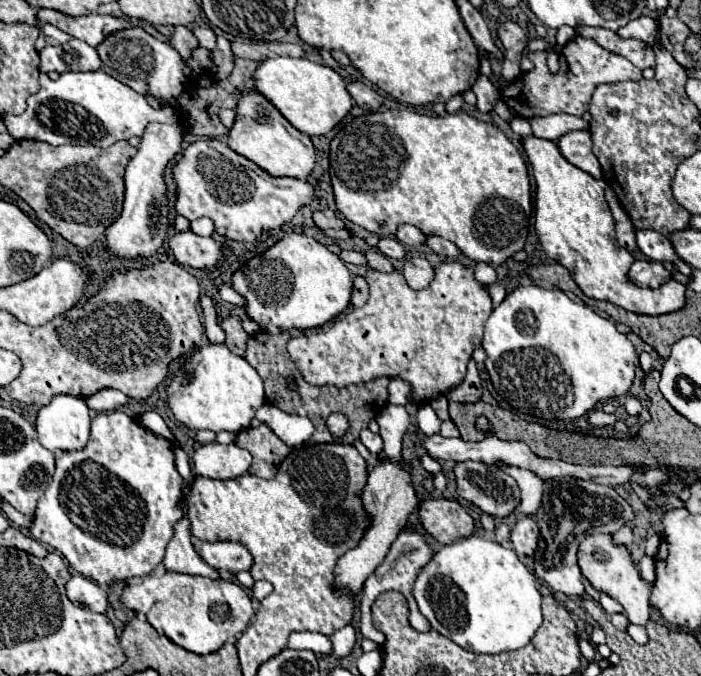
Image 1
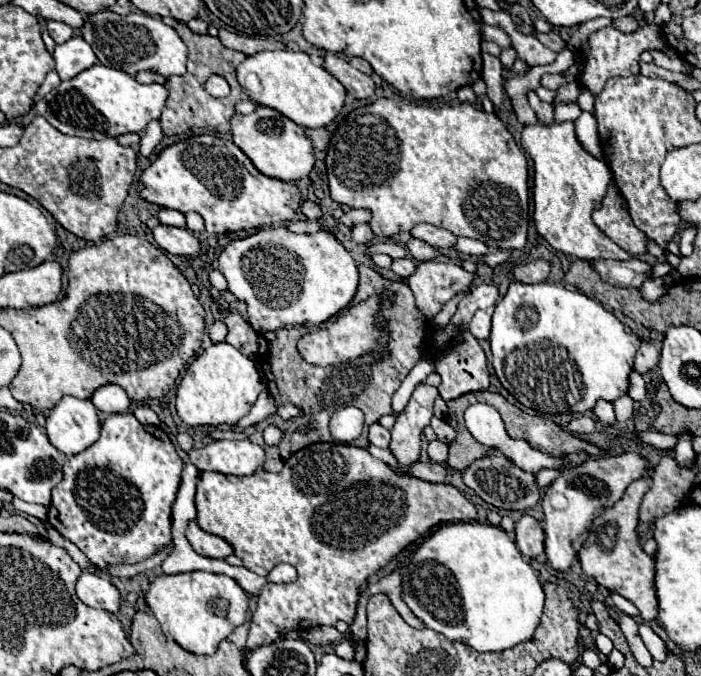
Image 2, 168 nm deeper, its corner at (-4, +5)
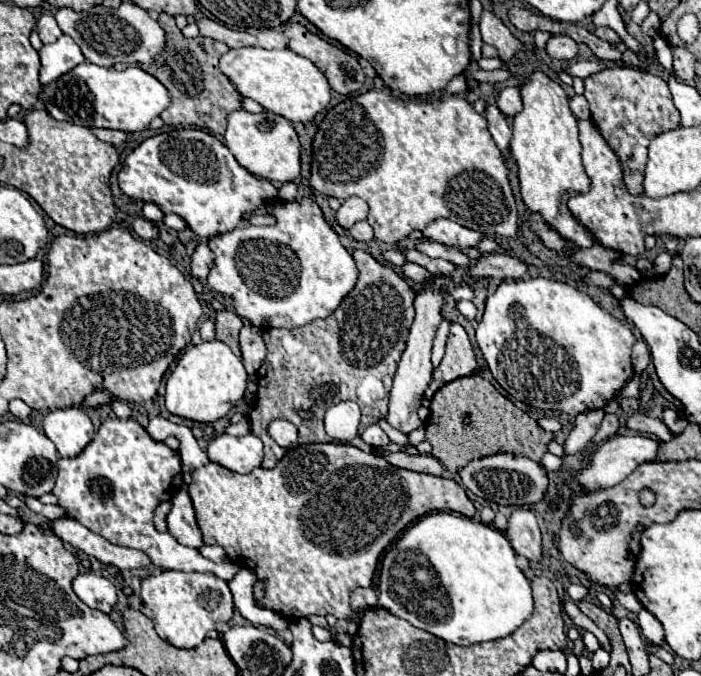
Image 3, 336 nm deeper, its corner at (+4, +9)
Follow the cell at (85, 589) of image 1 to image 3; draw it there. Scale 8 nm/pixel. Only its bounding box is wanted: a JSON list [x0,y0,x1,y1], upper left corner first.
[73,571,117,613]

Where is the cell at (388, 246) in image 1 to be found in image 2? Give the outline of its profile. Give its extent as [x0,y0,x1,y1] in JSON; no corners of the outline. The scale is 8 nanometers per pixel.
[407,239,441,261]

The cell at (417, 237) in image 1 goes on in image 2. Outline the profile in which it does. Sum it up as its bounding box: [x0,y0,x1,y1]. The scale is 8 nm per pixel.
[411,223,457,249]

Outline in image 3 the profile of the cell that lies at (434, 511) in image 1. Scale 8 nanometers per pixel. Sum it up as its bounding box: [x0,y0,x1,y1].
[189,443,475,621]

